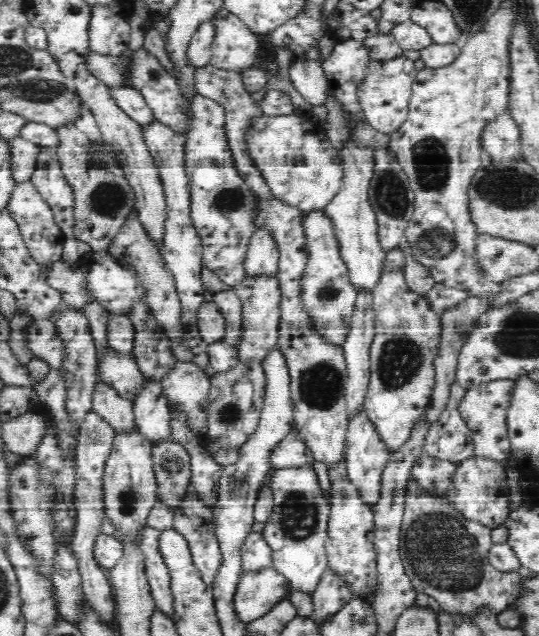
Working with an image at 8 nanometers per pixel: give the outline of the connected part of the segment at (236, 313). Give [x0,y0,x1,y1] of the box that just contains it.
[213,291,243,346]

